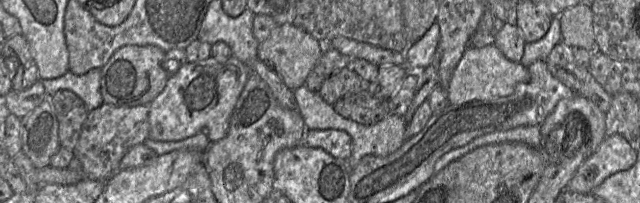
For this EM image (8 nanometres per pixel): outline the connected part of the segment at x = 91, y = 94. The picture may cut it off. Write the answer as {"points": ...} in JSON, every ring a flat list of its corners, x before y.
{"points":[[94,68,83,75,67,72,54,79,42,79,47,96,52,96,59,90,70,90,84,102,88,112,98,108,103,102,100,92,101,68]]}

